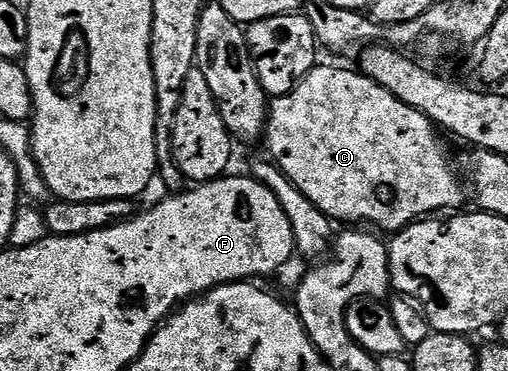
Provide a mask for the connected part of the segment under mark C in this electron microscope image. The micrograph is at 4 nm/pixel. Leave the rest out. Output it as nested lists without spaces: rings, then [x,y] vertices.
[[[316,65],[308,74],[286,95],[279,95],[269,104],[269,118],[266,121],[264,132],[264,144],[270,150],[269,158],[277,164],[279,170],[283,172],[298,187],[300,193],[306,195],[308,199],[315,203],[320,210],[331,221],[346,223],[342,225],[369,225],[379,232],[390,231],[397,233],[409,227],[419,217],[430,217],[435,213],[450,213],[465,201],[466,195],[462,192],[462,183],[458,180],[458,171],[454,168],[454,163],[450,160],[450,155],[446,152],[446,143],[441,139],[439,128],[434,126],[432,120],[427,115],[420,113],[415,107],[404,105],[395,97],[387,87],[382,87],[376,81],[372,81],[367,75],[363,75],[361,70],[349,71],[346,67],[322,67]]]

